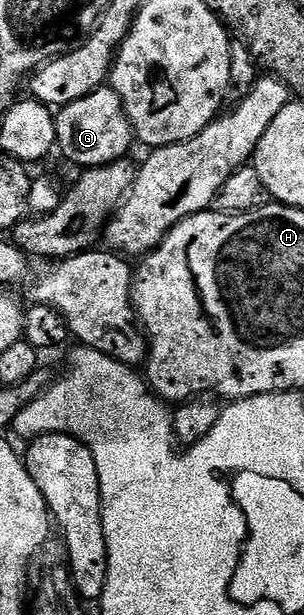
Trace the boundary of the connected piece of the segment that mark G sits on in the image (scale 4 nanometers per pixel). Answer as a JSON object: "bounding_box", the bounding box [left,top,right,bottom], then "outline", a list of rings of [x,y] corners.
{"bounding_box":[56,85,135,168],"outline":[[[103,85],[97,87],[88,97],[80,97],[80,101],[72,101],[61,108],[56,115],[56,133],[58,134],[59,152],[63,151],[74,163],[79,163],[79,168],[99,167],[115,163],[117,159],[127,158],[131,153],[130,146],[135,146],[134,128],[130,126],[130,119],[126,110],[122,108],[120,97],[114,92],[113,87]]]}

